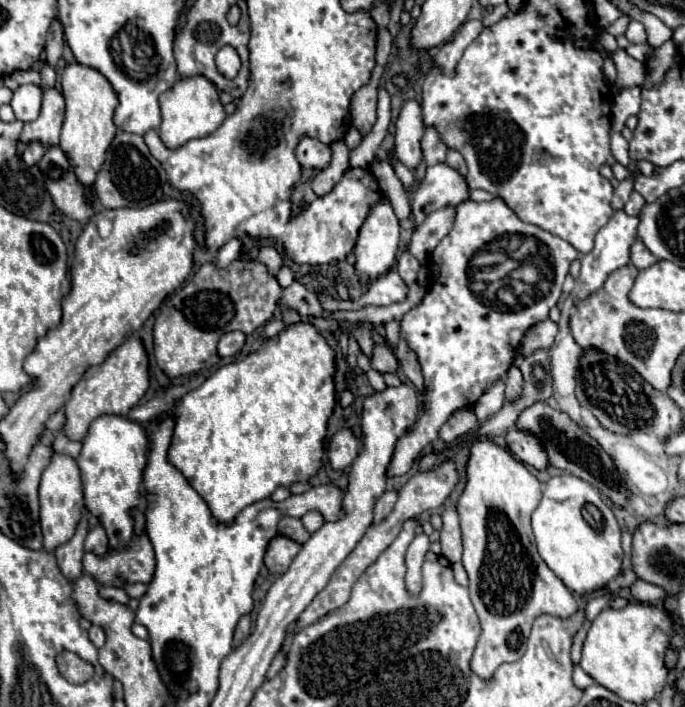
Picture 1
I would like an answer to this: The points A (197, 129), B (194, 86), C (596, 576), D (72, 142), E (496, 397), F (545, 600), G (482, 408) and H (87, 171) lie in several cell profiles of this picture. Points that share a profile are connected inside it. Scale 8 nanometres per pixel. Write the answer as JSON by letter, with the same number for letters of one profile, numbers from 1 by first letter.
{"A":1,"B":1,"C":2,"D":3,"E":4,"F":5,"G":4,"H":3}

